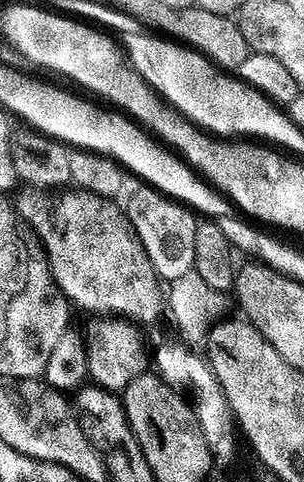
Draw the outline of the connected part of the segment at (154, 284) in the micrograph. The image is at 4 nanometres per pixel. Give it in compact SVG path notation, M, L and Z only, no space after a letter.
M78 189L74 195L65 195L69 193L61 193L58 199L52 199L54 196L49 193L29 193L25 200L19 206L19 215L22 220L31 228L32 234L38 243L41 244L41 250L45 253L45 260L49 263L49 272L53 275L53 284L57 286L57 290L69 301L74 308L77 307L81 311L90 311L88 314L93 317L120 317L134 325L142 325L141 323L157 323L161 319L161 311L163 315L163 286L162 280L159 278L157 271L151 265L141 243L138 242L133 228L130 227L125 212L116 202L109 199L103 199L91 192Z

